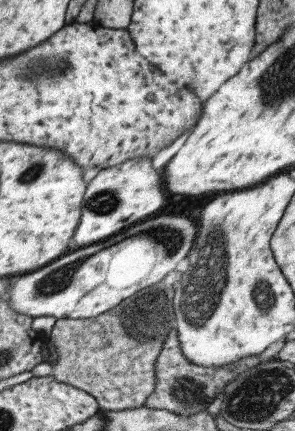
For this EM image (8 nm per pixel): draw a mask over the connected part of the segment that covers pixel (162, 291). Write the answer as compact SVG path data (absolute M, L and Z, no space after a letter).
M172 280L160 281L143 288L118 306L94 318L57 319L50 336L58 353L58 363L52 370L52 376L60 382L88 392L97 400L99 410L116 411L143 406L155 387L155 360L162 350L167 334L175 328L175 297L177 288L173 287Z

